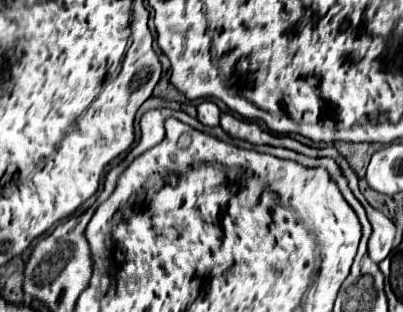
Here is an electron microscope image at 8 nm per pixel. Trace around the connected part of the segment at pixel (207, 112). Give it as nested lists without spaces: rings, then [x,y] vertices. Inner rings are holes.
[[[204,100],[202,104],[198,104],[198,120],[204,126],[216,126],[220,122],[220,108],[214,102]]]

